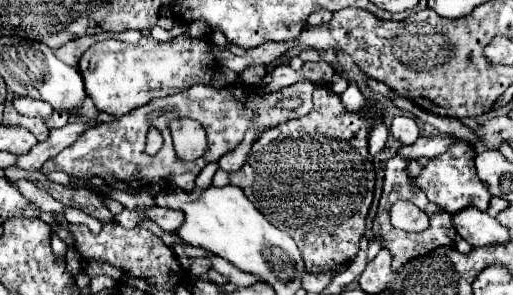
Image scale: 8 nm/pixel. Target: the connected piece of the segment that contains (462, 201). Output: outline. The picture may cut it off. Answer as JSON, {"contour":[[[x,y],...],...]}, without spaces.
{"contour":[[[463,140],[455,142],[451,146],[451,152],[431,158],[427,162],[427,166],[423,168],[421,176],[415,178],[415,182],[427,194],[427,198],[431,202],[435,202],[439,208],[447,210],[449,214],[455,214],[467,206],[475,206],[481,212],[487,212],[487,206],[491,200],[489,190],[481,184],[481,180],[477,178],[477,172],[475,172],[475,150],[469,142],[463,142]]]}

